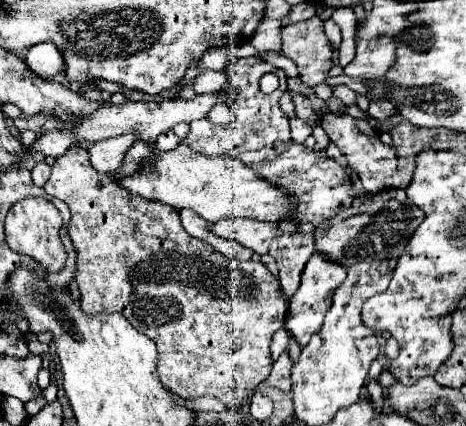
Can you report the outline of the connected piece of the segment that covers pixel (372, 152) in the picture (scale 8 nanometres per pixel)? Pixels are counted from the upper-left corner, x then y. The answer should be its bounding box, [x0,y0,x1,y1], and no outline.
[321,113,397,195]

